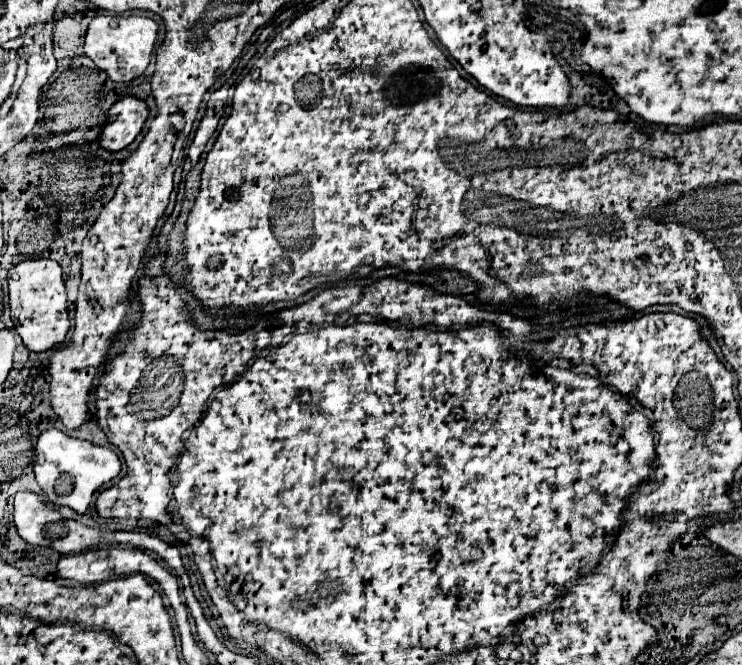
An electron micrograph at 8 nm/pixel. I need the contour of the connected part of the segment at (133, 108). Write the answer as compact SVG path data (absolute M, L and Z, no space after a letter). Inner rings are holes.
M126 96L120 98L106 114L106 122L100 128L100 146L118 152L126 148L142 130L148 118L146 102Z

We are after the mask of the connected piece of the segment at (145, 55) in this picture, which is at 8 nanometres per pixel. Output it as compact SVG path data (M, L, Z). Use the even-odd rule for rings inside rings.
M112 14L94 16L84 38L84 52L88 58L94 60L94 64L102 72L108 74L110 80L132 82L150 64L156 32L158 32L156 22L146 16L112 16Z

